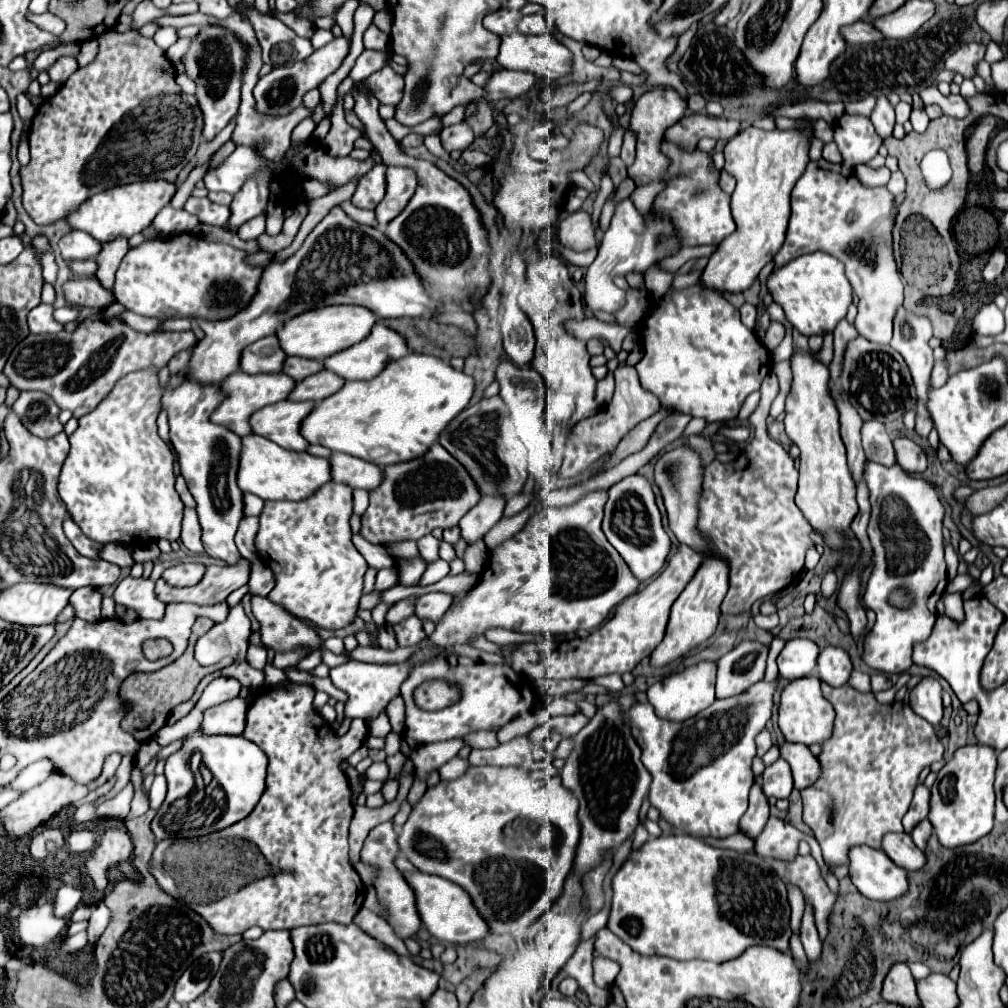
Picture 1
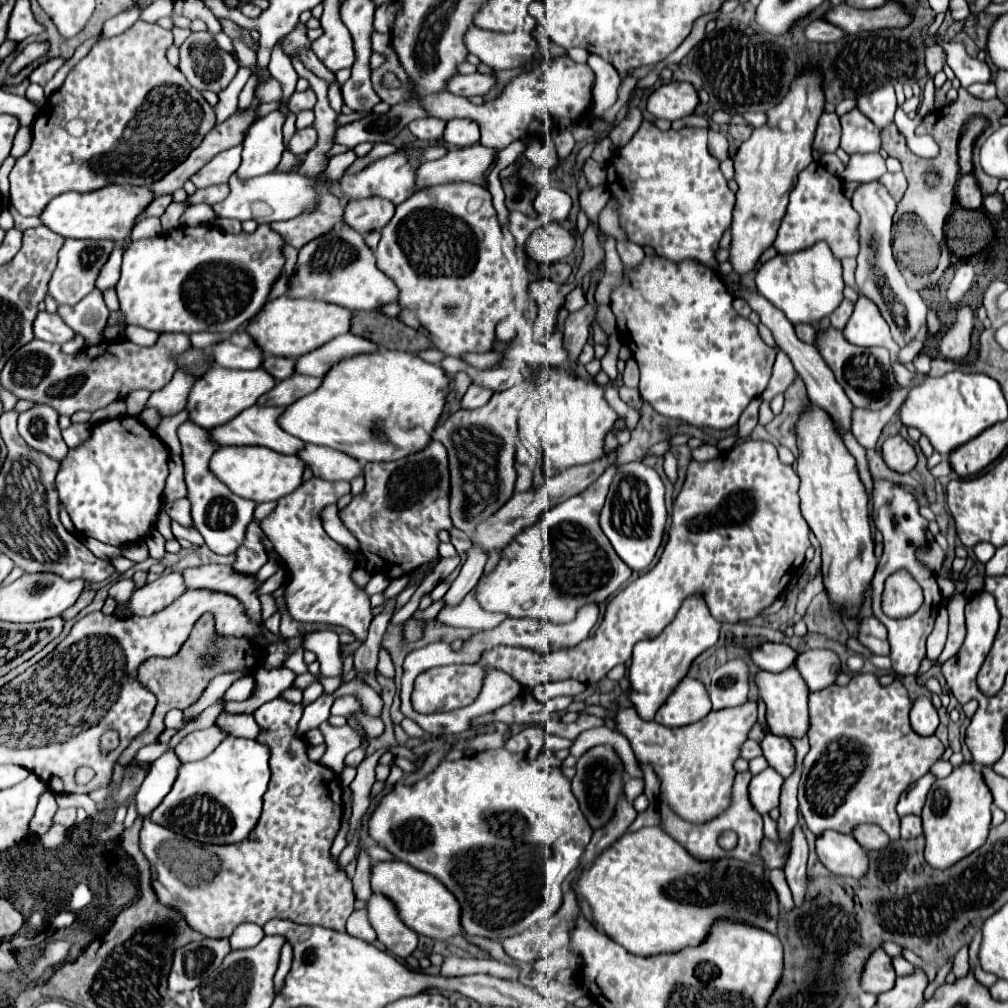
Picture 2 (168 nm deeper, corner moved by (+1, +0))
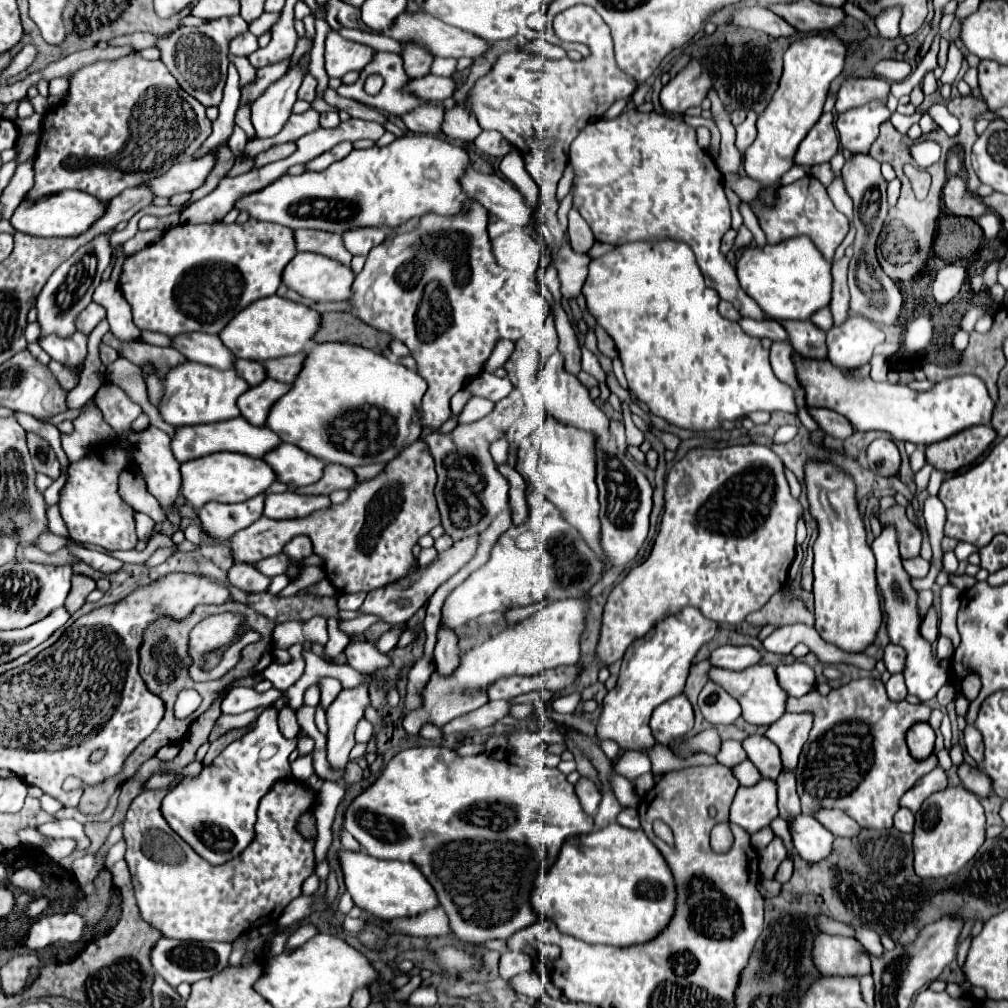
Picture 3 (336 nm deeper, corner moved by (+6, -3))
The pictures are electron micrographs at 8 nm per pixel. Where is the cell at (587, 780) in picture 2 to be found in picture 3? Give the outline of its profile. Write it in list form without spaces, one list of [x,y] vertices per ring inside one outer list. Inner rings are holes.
[[[580,777],[578,783],[574,785],[574,791],[576,791],[578,799],[580,799],[580,805],[582,805],[584,813],[586,815],[594,815],[598,805],[600,805],[600,797],[602,797],[598,785],[592,779],[588,779],[588,777]]]

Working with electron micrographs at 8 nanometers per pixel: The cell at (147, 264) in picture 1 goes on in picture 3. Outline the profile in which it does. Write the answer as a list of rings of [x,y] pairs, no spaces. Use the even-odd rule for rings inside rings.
[[[248,219],[244,225],[232,223],[200,223],[200,225],[176,225],[168,229],[160,241],[128,255],[122,263],[120,293],[132,307],[134,325],[140,331],[158,331],[170,337],[182,333],[214,333],[218,335],[238,311],[262,297],[270,297],[282,283],[282,271],[288,261],[296,255],[294,237],[290,227],[262,223]]]

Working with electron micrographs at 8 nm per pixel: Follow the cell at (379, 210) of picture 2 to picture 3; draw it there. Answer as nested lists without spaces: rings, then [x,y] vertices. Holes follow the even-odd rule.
[[[358,227],[356,231],[346,231],[342,239],[352,255],[368,255],[372,247],[384,241],[386,233],[386,227]]]

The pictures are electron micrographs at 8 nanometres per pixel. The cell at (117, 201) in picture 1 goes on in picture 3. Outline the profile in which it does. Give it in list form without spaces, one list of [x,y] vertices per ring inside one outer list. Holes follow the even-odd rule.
[[[60,191],[54,195],[48,195],[40,201],[32,203],[20,203],[20,207],[14,211],[10,223],[16,231],[34,235],[34,237],[74,237],[84,235],[96,219],[100,219],[106,213],[108,203],[102,203],[94,195],[86,195],[84,191]]]

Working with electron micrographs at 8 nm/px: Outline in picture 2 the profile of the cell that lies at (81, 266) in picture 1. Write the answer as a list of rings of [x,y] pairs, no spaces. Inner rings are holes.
[[[117,246],[115,252],[109,256],[107,264],[103,266],[103,272],[99,274],[99,280],[97,280],[97,288],[101,292],[109,290],[109,288],[115,288],[120,278],[120,268],[122,264],[123,250]]]

